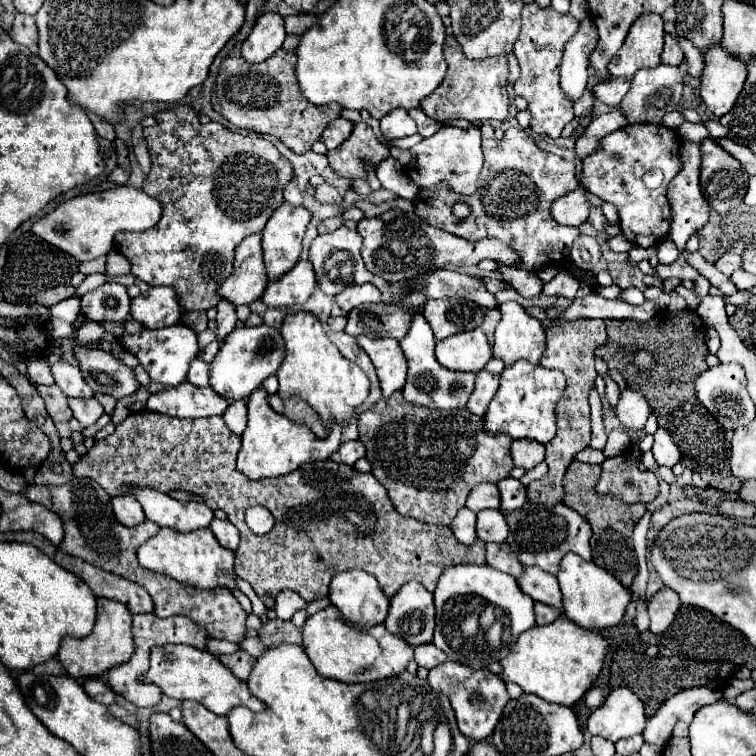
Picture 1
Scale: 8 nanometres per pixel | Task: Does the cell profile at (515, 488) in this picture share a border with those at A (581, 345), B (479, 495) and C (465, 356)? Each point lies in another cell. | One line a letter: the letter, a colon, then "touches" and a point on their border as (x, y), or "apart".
A: touches (525, 493)
B: touches (499, 496)
C: apart

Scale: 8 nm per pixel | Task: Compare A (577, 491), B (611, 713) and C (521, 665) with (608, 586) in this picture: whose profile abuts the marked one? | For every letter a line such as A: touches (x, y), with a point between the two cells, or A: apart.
A: touches (610, 574)
B: apart
C: touches (581, 626)

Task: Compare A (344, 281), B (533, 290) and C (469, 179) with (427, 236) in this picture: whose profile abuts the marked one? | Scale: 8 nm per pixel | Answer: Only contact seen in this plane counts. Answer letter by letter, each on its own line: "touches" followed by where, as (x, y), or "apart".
A: touches (361, 247)
B: touches (507, 264)
C: apart

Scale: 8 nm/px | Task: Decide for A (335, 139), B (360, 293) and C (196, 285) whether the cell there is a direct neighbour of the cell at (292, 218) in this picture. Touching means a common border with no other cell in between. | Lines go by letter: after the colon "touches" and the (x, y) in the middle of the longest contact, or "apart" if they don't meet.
A: apart
B: apart
C: touches (271, 214)

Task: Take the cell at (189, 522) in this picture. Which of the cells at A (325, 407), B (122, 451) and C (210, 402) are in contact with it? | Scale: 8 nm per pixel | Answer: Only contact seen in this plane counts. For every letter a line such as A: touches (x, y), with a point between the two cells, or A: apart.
A: apart
B: touches (143, 486)
C: apart

